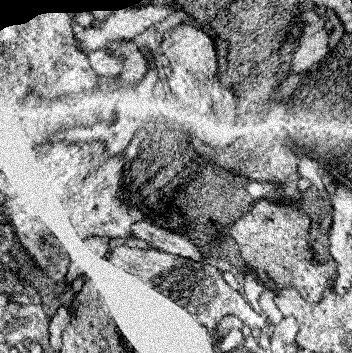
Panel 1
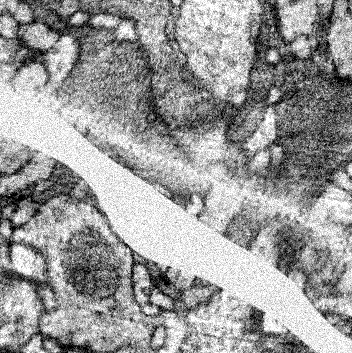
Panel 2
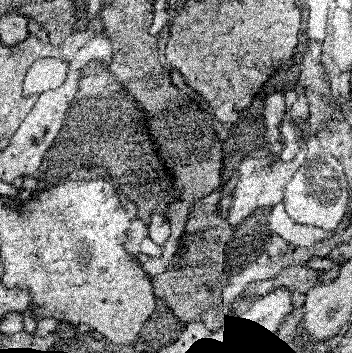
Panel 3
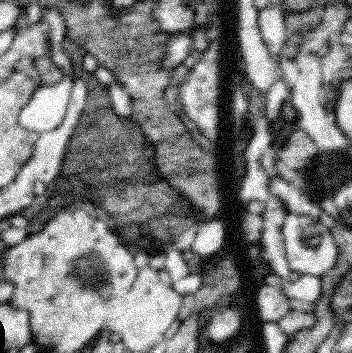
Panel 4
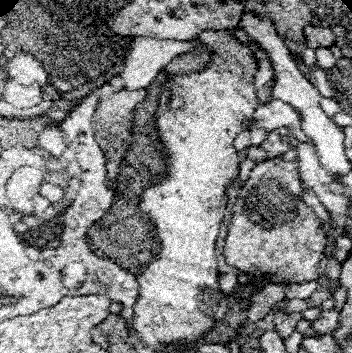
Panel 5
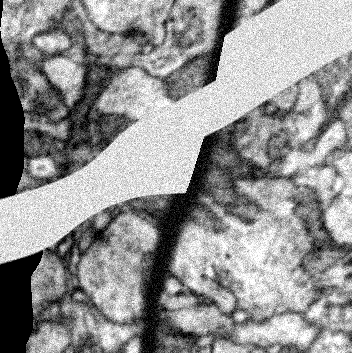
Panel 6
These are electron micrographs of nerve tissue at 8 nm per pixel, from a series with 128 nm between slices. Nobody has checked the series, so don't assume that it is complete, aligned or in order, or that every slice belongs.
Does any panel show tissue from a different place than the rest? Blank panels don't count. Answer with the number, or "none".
none

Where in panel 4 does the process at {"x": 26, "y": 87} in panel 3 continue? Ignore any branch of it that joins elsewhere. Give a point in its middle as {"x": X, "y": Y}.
{"x": 46, "y": 112}

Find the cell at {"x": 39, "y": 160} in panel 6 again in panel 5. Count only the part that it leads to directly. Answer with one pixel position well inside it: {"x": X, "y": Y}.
{"x": 272, "y": 345}

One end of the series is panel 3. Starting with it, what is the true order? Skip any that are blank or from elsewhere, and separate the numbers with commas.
3, 4, 2, 1, 5, 6

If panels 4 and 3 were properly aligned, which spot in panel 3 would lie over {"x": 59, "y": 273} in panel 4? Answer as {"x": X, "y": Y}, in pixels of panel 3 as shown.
{"x": 64, "y": 232}

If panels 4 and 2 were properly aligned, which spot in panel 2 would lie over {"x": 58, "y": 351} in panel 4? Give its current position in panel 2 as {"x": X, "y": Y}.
{"x": 59, "y": 351}

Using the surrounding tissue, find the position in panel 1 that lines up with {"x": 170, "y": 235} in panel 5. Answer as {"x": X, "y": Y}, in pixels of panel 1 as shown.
{"x": 152, "y": 193}

